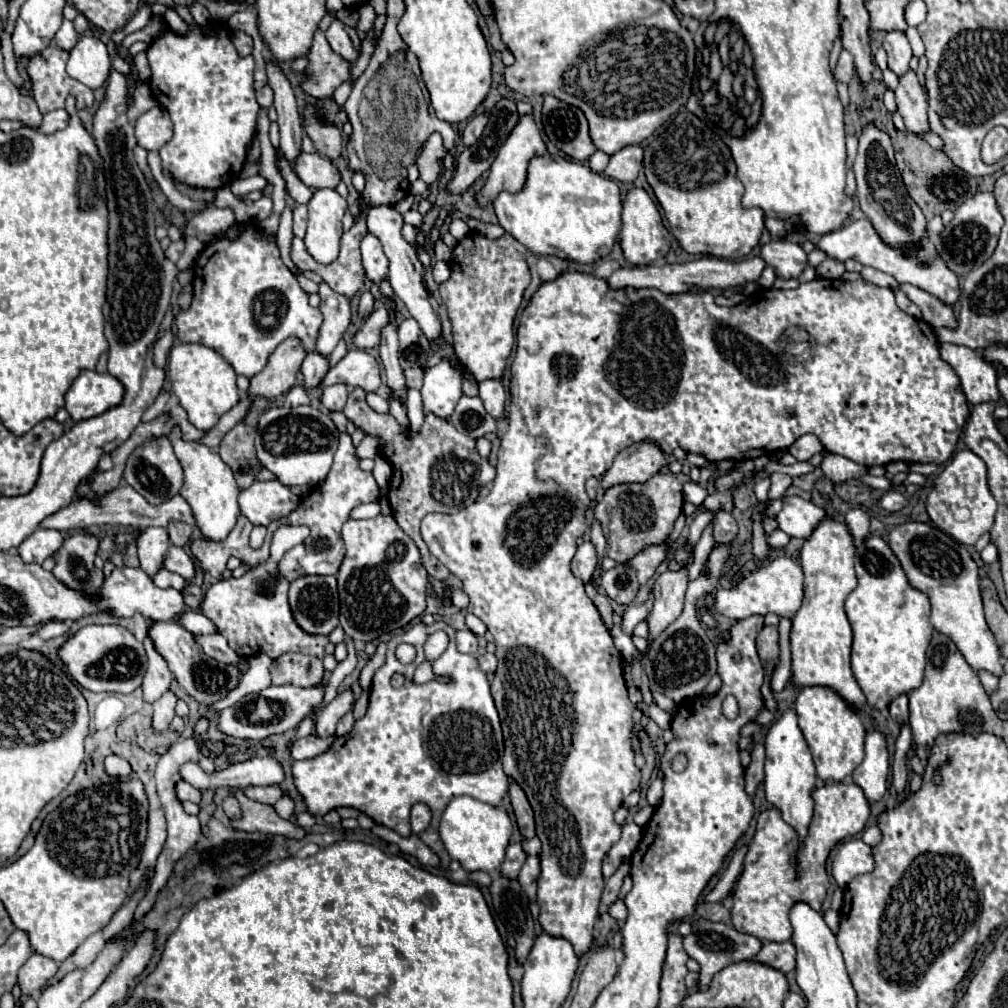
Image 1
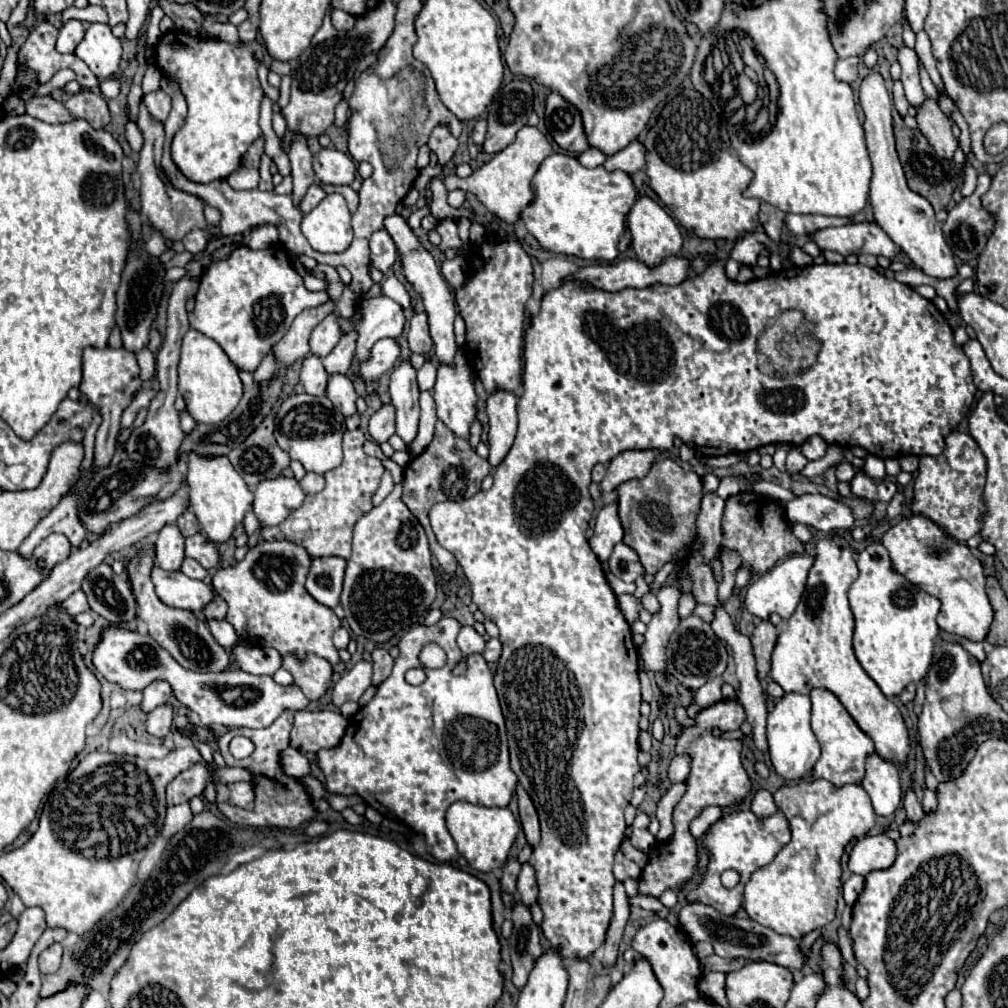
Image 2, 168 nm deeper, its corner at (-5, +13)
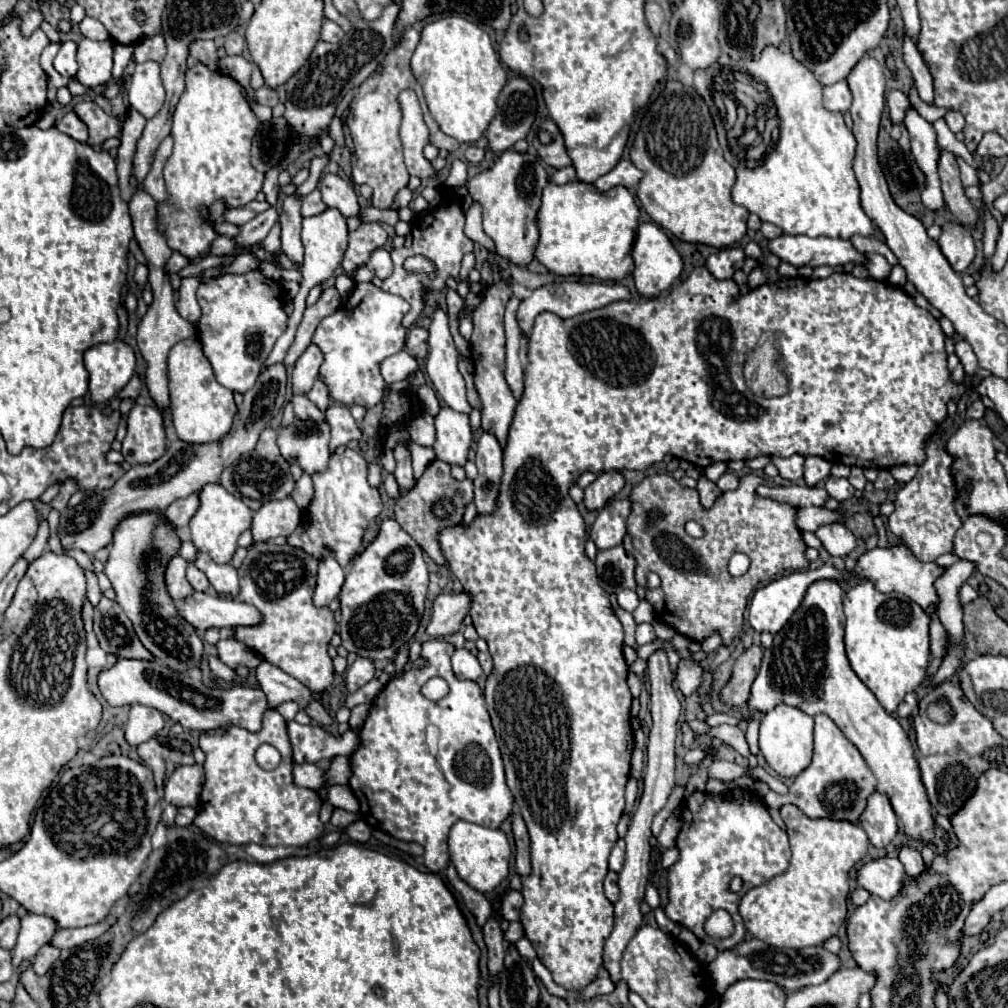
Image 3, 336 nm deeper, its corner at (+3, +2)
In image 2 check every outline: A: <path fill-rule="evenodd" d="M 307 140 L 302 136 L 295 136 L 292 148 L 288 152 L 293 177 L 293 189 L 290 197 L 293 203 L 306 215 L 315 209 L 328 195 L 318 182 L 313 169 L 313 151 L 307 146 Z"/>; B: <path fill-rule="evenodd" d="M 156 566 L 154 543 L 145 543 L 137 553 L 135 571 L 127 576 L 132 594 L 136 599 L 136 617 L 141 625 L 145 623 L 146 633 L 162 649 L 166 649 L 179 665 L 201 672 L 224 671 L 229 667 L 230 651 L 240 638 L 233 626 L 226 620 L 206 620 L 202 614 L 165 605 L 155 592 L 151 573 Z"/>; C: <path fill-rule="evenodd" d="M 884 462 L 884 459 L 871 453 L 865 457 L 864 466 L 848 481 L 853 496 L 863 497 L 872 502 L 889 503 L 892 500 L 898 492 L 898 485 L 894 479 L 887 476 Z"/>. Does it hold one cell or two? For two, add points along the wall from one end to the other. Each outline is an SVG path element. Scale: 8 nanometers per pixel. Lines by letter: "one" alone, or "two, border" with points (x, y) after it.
A: two, border (317, 182), (315, 181), (305, 191), (298, 205)
B: two, border (207, 620), (208, 631), (229, 652)
C: two, border (862, 468), (868, 476), (876, 480), (888, 477)

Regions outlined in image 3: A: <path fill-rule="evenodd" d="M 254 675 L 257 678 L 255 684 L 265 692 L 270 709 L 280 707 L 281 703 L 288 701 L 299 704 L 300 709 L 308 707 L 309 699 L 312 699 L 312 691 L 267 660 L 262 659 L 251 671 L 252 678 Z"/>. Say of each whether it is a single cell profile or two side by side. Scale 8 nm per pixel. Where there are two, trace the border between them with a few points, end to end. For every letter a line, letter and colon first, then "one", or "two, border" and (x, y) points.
A: one

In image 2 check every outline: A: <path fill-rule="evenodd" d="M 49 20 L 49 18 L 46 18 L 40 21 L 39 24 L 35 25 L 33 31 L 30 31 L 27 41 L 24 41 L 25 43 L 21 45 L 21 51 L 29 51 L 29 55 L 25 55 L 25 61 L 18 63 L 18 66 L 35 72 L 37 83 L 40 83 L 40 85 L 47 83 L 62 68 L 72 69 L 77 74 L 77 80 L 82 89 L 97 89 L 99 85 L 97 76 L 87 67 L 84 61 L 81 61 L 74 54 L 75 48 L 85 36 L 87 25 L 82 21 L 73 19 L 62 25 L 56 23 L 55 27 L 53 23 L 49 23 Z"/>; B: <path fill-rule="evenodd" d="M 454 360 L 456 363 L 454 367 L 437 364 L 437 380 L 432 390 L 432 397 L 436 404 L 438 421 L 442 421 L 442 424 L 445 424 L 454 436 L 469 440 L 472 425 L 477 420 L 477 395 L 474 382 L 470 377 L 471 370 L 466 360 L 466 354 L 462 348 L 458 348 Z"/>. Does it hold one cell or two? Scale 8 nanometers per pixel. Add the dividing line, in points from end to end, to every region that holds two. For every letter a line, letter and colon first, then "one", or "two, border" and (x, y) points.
A: two, border (59, 25), (54, 48), (61, 53), (73, 54)
B: one

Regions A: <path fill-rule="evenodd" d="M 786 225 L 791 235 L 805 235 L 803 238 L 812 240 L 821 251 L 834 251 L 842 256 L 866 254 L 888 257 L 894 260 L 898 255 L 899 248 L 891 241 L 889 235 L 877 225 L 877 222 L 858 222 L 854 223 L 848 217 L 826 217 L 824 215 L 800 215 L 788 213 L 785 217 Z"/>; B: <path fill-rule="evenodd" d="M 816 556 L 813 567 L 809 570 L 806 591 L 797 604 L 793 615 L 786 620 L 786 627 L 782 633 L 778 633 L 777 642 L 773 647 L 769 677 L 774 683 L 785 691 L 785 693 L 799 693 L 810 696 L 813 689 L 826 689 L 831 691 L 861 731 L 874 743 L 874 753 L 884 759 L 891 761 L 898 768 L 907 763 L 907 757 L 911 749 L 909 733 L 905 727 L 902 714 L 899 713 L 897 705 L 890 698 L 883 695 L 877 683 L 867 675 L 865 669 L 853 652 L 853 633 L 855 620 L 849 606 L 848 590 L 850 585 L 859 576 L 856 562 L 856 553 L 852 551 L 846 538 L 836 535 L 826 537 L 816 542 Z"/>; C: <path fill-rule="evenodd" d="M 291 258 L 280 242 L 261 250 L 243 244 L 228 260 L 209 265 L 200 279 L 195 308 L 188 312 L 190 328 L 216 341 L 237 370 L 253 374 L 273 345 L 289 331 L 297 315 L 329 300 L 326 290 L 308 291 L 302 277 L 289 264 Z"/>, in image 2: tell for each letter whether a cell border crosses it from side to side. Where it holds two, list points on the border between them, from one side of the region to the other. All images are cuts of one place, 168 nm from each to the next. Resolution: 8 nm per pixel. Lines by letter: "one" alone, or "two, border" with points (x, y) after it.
A: two, border (853, 222), (818, 228), (808, 237)
B: one
C: one

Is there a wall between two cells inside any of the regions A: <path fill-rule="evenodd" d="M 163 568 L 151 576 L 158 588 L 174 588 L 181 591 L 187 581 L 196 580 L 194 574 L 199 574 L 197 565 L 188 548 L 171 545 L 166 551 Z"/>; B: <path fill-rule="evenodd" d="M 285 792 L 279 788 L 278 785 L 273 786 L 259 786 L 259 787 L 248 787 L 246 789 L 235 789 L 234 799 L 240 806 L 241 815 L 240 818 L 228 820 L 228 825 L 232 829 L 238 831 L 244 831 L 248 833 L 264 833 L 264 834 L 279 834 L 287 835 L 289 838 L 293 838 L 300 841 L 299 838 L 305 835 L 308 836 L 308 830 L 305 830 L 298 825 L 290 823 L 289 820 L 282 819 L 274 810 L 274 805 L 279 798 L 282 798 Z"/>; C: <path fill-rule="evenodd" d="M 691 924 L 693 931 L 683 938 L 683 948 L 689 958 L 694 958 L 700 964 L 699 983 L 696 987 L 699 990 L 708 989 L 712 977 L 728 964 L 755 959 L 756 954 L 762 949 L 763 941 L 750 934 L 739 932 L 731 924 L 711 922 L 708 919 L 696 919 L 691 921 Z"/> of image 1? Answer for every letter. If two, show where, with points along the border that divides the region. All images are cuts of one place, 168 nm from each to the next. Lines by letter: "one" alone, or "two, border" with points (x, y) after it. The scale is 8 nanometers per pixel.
A: two, border (163, 568), (178, 573), (187, 580)
B: two, border (243, 789), (243, 792), (252, 799), (271, 805)
C: one

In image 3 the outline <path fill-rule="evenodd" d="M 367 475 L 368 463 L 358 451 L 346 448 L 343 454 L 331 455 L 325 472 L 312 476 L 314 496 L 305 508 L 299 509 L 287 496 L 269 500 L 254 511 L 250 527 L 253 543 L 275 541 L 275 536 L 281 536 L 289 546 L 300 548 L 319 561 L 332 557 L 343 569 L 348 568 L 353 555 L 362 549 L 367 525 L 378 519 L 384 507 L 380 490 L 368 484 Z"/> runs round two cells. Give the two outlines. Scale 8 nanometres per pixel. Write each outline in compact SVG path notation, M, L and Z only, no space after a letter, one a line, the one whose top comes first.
M346 448L343 454L331 455L325 472L313 474L313 499L311 499L309 505L301 509L299 525L292 534L284 538L286 544L304 550L305 553L309 553L310 556L316 557L319 561L326 557L336 558L337 563L343 569L348 568L353 555L359 553L359 550L362 549L363 533L365 533L367 525L378 519L384 507L379 494L380 490L368 484L367 475L368 463L358 451Z
M290 496L269 500L254 511L250 527L253 543L275 541L275 536L284 539L295 531L300 517L301 509Z

